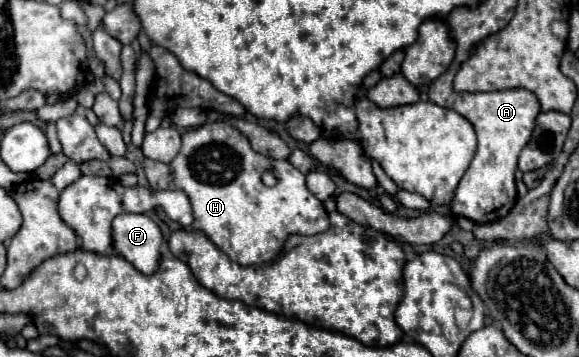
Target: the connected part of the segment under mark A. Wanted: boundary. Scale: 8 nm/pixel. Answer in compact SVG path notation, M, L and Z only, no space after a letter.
M455 60L445 73L432 81L428 97L432 103L454 109L462 117L466 117L476 131L478 151L460 179L454 197L450 201L450 211L458 217L466 217L474 223L492 223L508 215L508 211L516 203L516 185L514 171L516 161L522 147L528 143L534 127L534 119L540 113L540 103L536 95L528 89L502 89L492 93L456 93L453 89L453 79L460 68Z

